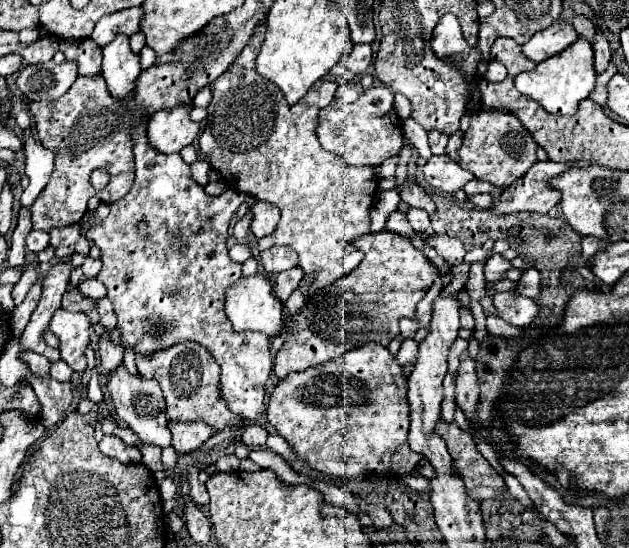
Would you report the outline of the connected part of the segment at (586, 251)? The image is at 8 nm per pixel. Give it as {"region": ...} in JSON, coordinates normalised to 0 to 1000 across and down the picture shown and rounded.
{"region":[[[930,431],[925,434],[924,442],[924,467],[930,471],[930,474],[940,474],[940,467],[949,460],[949,456],[955,456],[955,453],[962,453],[968,442],[965,438],[954,438],[943,431]]]}

